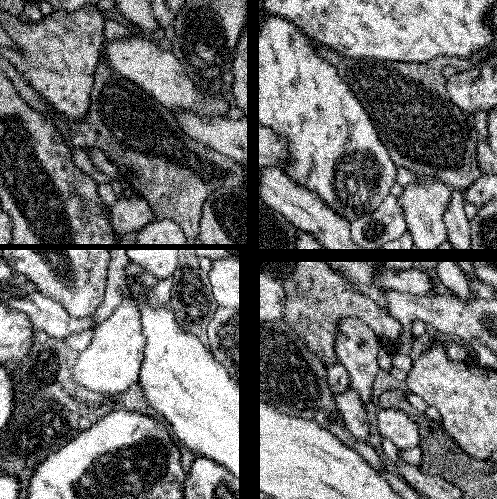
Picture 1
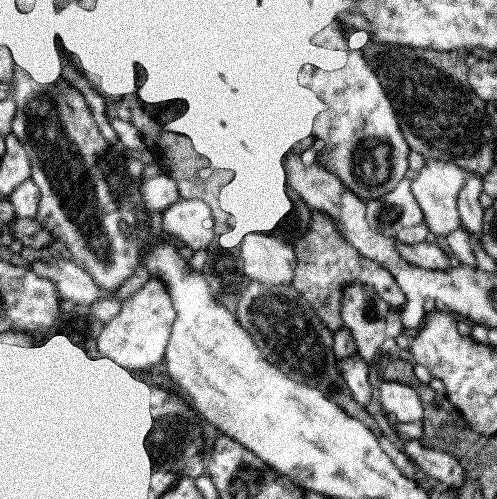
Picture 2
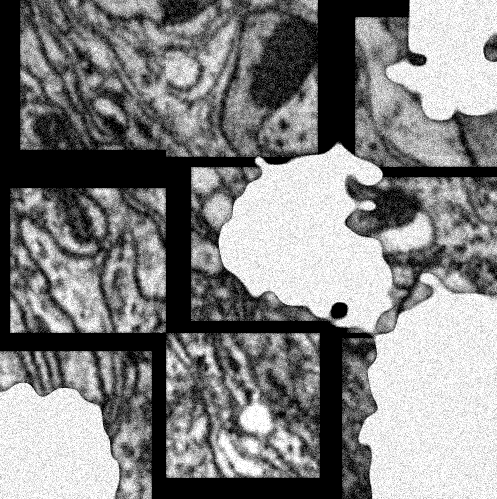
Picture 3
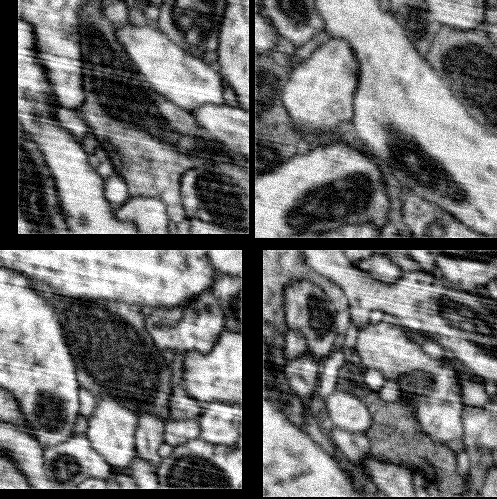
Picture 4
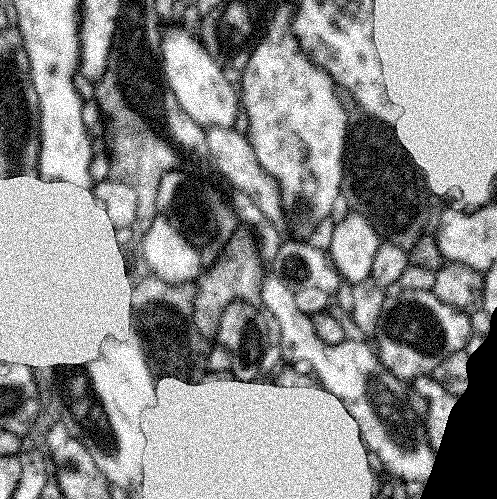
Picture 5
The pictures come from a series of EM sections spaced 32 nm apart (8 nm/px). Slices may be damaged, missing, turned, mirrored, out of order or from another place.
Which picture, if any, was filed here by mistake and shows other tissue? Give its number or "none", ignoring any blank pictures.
3

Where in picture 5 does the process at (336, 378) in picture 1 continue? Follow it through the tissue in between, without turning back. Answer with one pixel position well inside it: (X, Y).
(220, 358)

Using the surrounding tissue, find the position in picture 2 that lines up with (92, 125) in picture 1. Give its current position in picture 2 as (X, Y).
(124, 102)

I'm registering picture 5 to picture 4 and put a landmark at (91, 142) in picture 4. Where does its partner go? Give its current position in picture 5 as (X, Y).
(91, 114)

